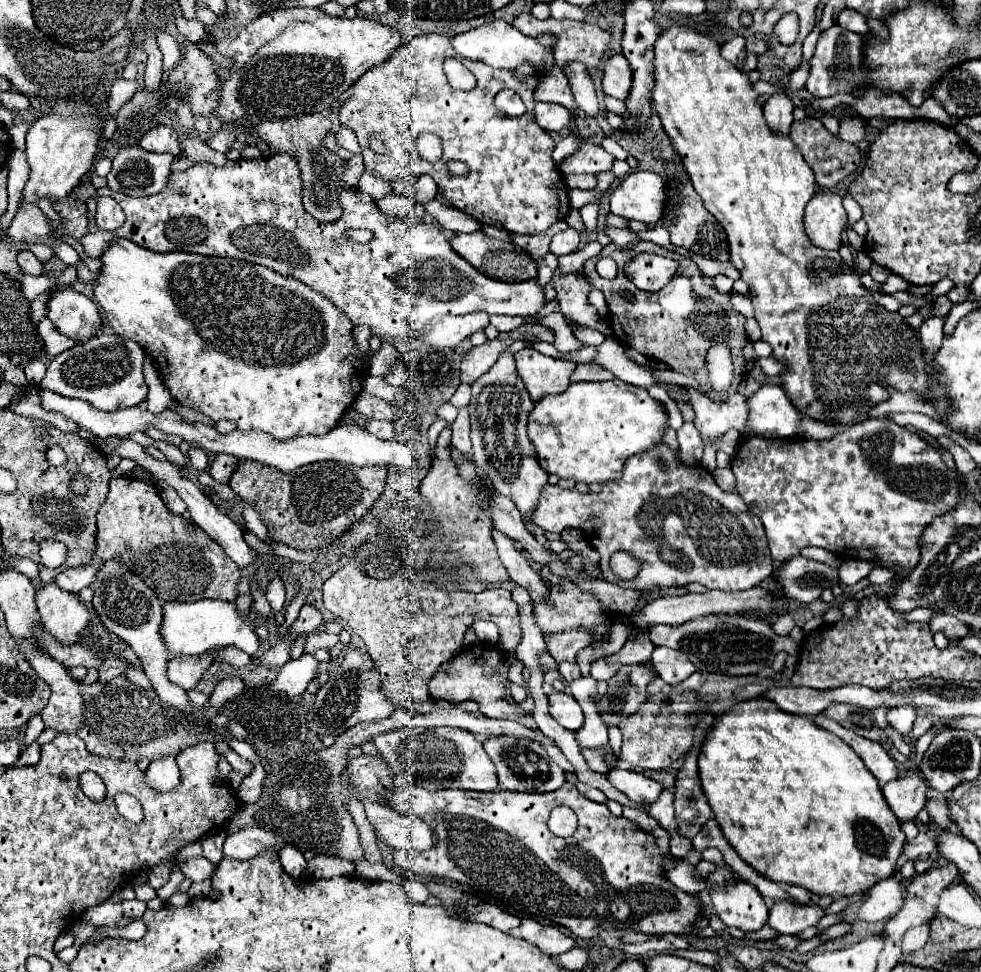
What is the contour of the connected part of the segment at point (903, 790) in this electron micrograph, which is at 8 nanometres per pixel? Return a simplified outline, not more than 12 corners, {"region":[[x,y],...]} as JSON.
{"region":[[918,766],[882,788],[898,820],[926,804],[928,780]]}

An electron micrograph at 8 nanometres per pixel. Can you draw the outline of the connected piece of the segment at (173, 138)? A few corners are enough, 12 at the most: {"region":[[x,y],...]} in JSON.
{"region":[[170,126],[146,132],[140,146],[156,154],[180,156],[178,134]]}

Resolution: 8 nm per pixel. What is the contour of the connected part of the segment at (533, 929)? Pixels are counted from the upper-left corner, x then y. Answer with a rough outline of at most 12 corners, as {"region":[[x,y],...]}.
{"region":[[522,920],[510,932],[558,956],[576,946],[556,924]]}

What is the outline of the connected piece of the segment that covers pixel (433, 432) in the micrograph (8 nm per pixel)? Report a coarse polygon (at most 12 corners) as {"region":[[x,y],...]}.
{"region":[[438,418],[428,430],[430,451],[436,447],[440,432],[447,426],[444,419]]}

